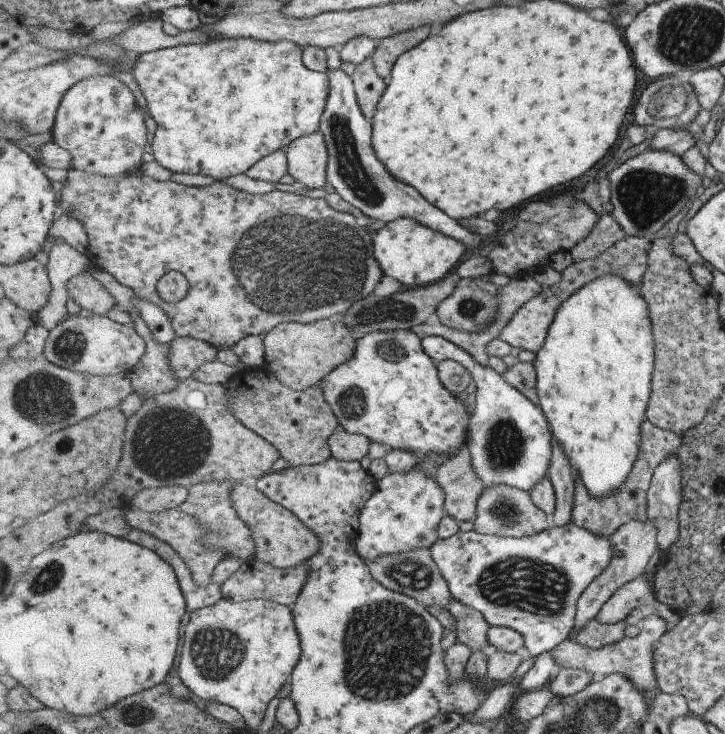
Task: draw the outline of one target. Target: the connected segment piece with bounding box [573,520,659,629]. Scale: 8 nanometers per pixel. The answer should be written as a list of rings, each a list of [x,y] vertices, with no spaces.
[[[649,520],[644,523],[639,521],[629,521],[625,526],[620,526],[610,537],[612,544],[612,559],[597,577],[584,591],[577,600],[577,610],[575,610],[574,629],[581,629],[586,622],[593,621],[595,616],[603,608],[603,605],[618,592],[622,586],[629,584],[636,578],[641,577],[648,567],[651,557],[656,553],[658,546],[658,530],[656,525]]]

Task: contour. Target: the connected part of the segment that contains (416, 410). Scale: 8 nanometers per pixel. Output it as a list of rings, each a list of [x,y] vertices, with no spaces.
[[[391,329],[390,331],[375,331],[373,333],[366,333],[356,342],[356,349],[354,355],[347,359],[347,362],[338,366],[331,374],[328,374],[324,380],[320,383],[323,394],[330,404],[330,407],[334,410],[335,416],[338,418],[341,426],[345,428],[347,432],[364,434],[369,437],[373,442],[379,442],[381,444],[389,445],[391,449],[405,449],[414,452],[420,460],[424,456],[429,456],[433,452],[439,454],[447,454],[447,458],[451,458],[458,450],[467,443],[467,432],[470,419],[467,418],[467,410],[465,410],[465,402],[463,399],[459,400],[458,395],[454,395],[447,387],[442,383],[442,379],[439,378],[439,371],[434,359],[427,354],[427,351],[423,348],[422,338],[412,329]]]

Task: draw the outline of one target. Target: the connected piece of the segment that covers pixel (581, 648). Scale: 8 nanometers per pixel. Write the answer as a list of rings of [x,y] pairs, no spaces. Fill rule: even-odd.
[[[647,611],[641,622],[641,632],[634,637],[623,637],[616,643],[591,648],[575,642],[567,637],[563,643],[557,645],[551,654],[554,657],[555,668],[585,669],[592,672],[597,678],[612,674],[625,675],[647,698],[648,706],[653,708],[656,696],[661,693],[660,684],[655,670],[655,649],[661,637],[667,630],[667,622],[657,616],[657,611]]]

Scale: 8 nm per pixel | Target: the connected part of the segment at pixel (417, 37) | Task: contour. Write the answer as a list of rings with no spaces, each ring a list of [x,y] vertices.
[[[425,25],[384,38],[371,56],[378,73],[388,80],[399,57],[419,46],[431,34],[432,26]]]

